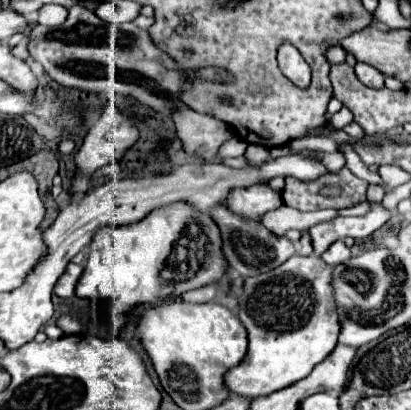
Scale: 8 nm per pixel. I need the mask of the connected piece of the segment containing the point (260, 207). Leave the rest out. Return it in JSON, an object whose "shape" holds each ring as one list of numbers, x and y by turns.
{"shape":[[252,185,250,189,232,189,226,199,226,207,246,219,260,221,264,213,282,205,280,193,274,193,268,185]]}

